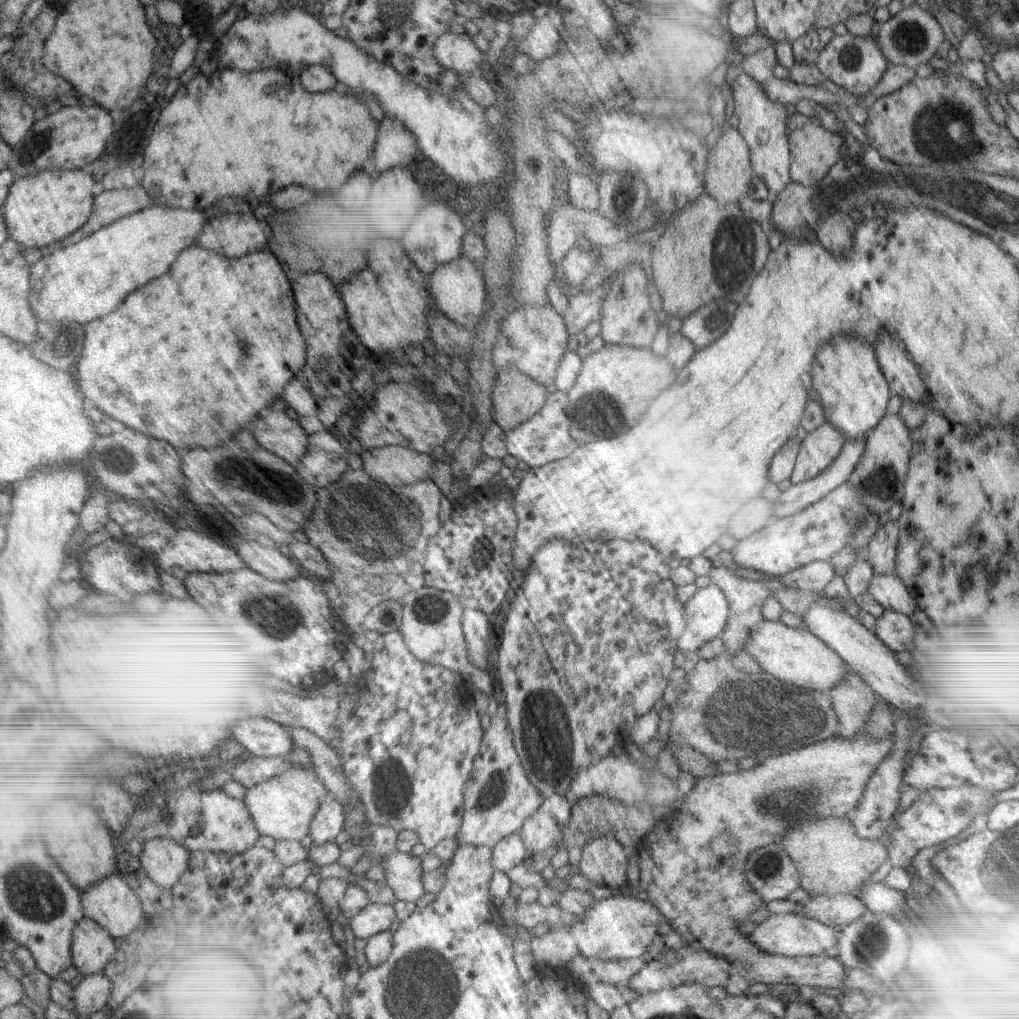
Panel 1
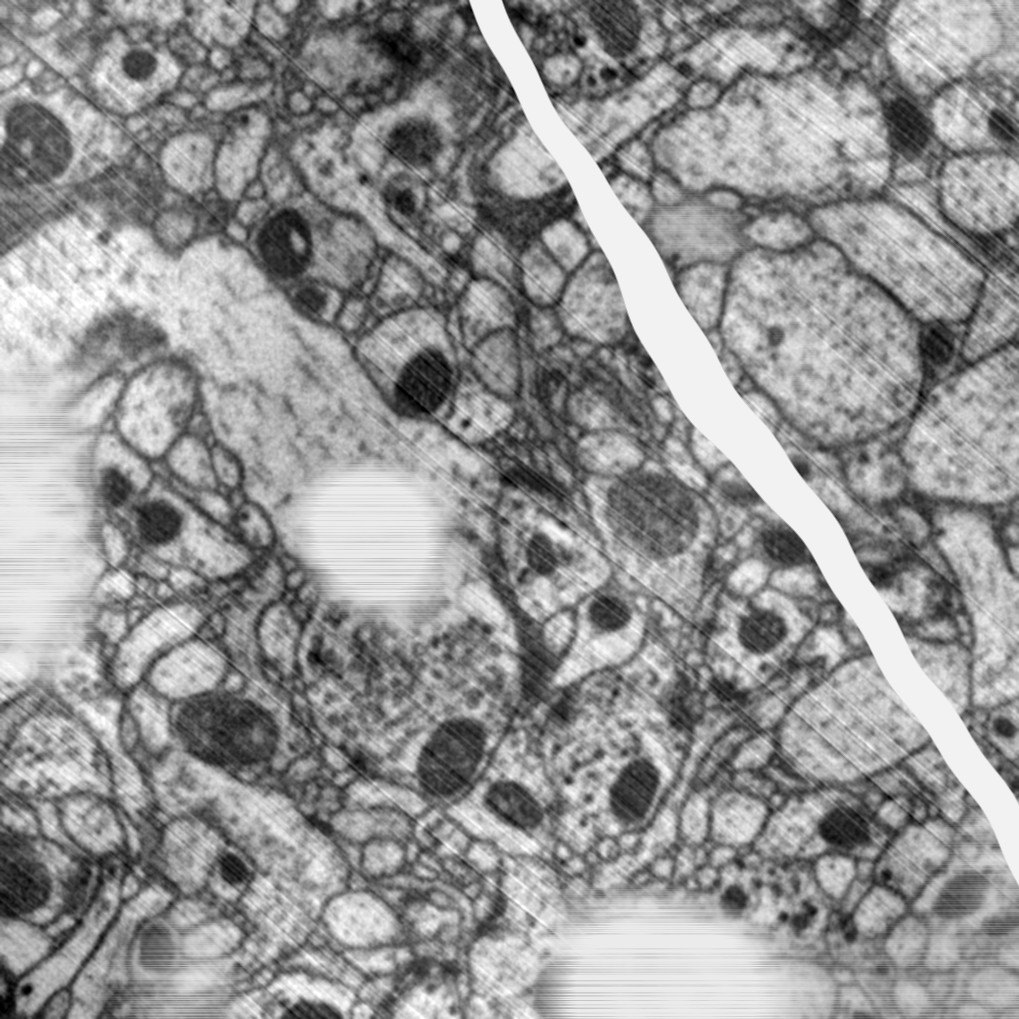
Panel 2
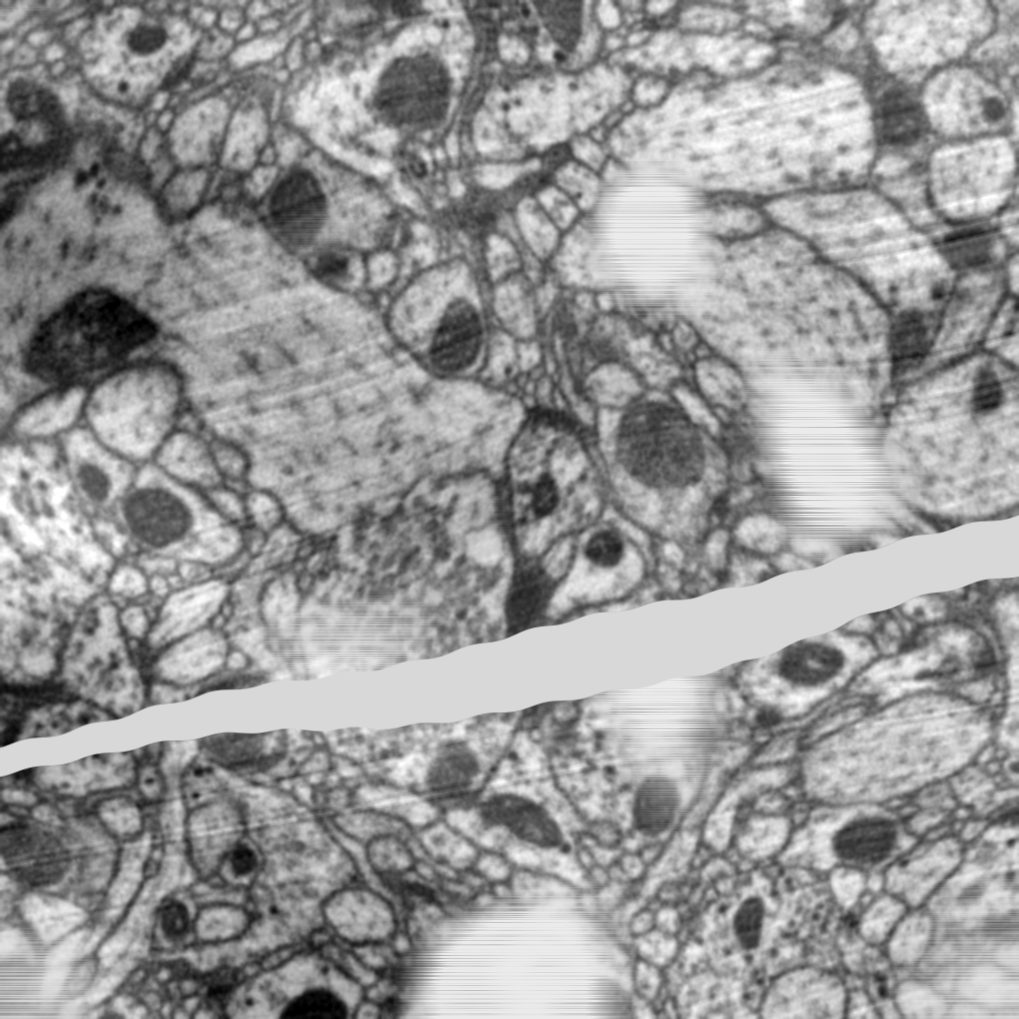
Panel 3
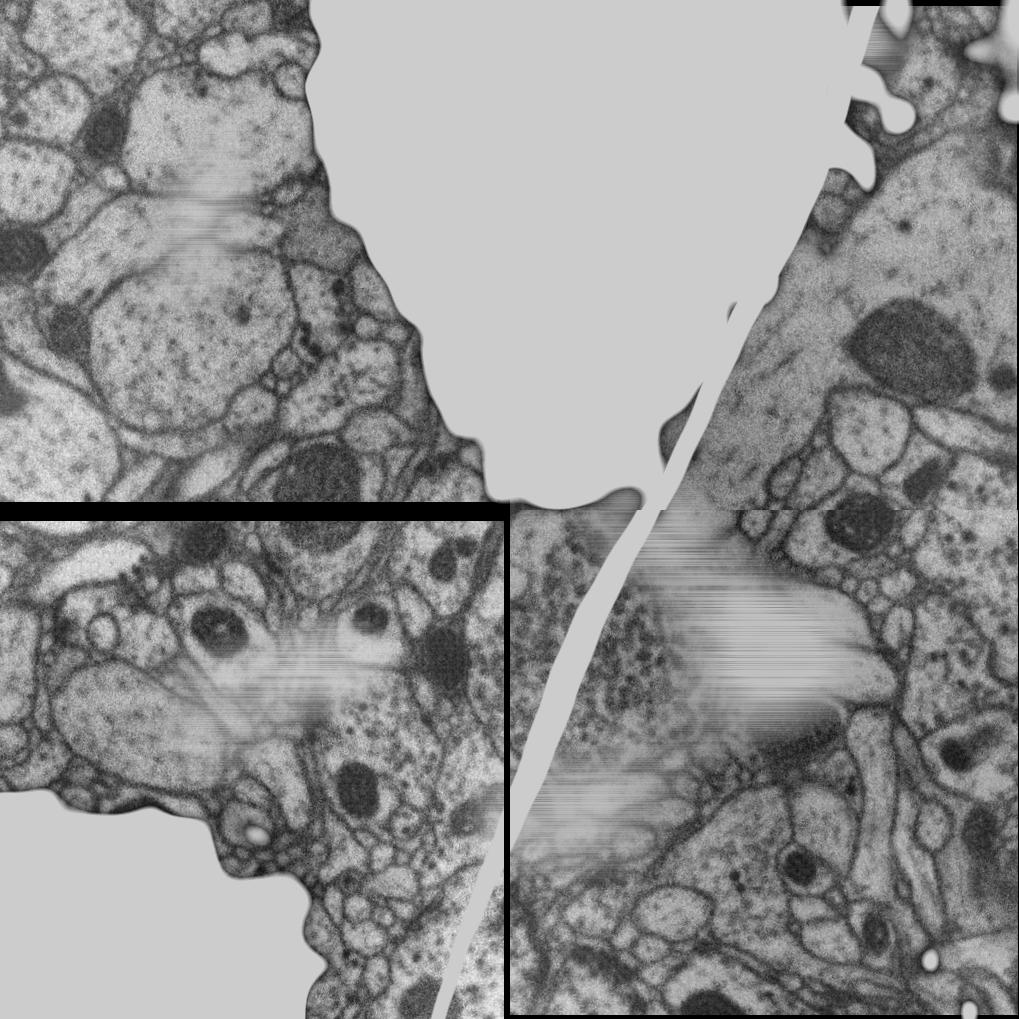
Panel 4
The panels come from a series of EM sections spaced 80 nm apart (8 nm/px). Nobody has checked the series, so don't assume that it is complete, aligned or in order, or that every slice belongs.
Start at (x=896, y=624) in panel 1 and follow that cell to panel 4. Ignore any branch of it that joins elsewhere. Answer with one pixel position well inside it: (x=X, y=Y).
(x=897, y=631)

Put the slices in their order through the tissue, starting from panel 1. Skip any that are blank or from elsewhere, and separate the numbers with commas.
1, 2, 3, 4

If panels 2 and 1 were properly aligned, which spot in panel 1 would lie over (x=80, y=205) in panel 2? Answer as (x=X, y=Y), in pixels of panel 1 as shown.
(x=905, y=188)

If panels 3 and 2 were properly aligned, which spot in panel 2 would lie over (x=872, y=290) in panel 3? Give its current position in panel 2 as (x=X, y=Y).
(x=901, y=296)

